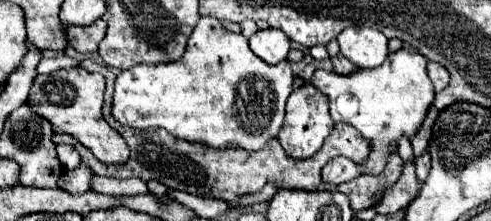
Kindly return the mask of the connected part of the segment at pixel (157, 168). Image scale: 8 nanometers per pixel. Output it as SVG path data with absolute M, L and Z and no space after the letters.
M85 59L81 63L83 69L87 71L99 71L101 75L105 75L107 79L107 91L105 91L105 105L103 105L103 115L105 115L105 121L117 129L129 149L131 149L131 155L133 155L133 161L129 159L127 163L123 165L105 165L101 161L97 161L93 157L93 153L83 147L81 143L75 143L71 135L67 133L53 133L53 141L55 143L67 143L67 145L73 145L83 163L91 165L93 171L97 175L109 175L109 177L141 177L143 181L149 181L149 179L157 179L159 183L165 183L167 187L171 189L181 189L181 191L187 191L187 193L193 193L193 195L203 195L203 197L213 197L213 199L221 199L229 205L247 205L247 201L255 199L257 197L257 203L263 203L263 201L271 201L273 195L279 191L279 189L305 189L305 191L315 191L315 189L335 189L335 185L325 185L321 181L321 169L323 165L333 159L333 157L347 157L355 163L363 163L367 157L369 157L369 151L371 151L371 143L357 131L353 129L351 125L347 123L335 123L333 131L329 133L329 137L325 139L323 147L309 159L291 159L285 149L281 147L279 139L271 139L267 141L261 149L257 151L245 151L245 149L215 149L215 147L209 147L209 145L203 145L203 143L191 143L191 141L183 141L179 137L173 137L169 131L165 129L147 129L147 131L139 131L139 129L129 129L129 127L123 127L119 125L113 115L111 115L111 95L113 95L113 83L115 83L115 73L105 67L105 65L99 65L91 59Z

